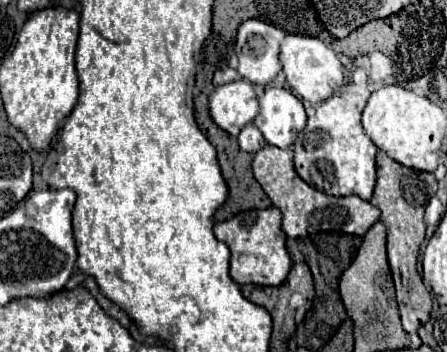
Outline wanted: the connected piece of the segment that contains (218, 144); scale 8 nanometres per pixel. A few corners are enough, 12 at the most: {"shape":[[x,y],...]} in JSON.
{"shape":[[196,95],[196,123],[218,151],[232,213],[270,207],[250,175],[252,157],[210,121],[208,97]]}

